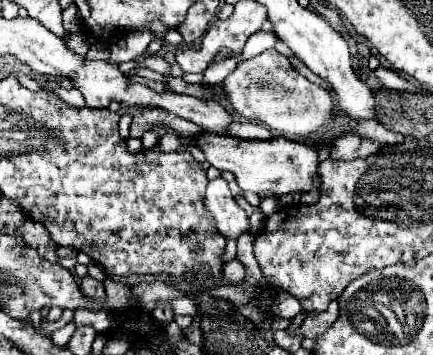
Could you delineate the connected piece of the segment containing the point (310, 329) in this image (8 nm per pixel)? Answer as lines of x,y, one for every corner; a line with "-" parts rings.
333,300
325,312
309,312
299,330
301,330
301,334
303,334
305,338
315,338
315,336
321,334
325,328
329,328
329,326
337,320
337,316
339,316
339,306
337,306
337,302

